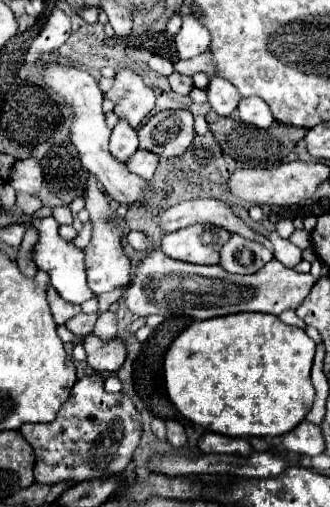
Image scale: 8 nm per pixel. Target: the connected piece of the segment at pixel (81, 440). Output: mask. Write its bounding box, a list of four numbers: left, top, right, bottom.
[21,374,143,484]

